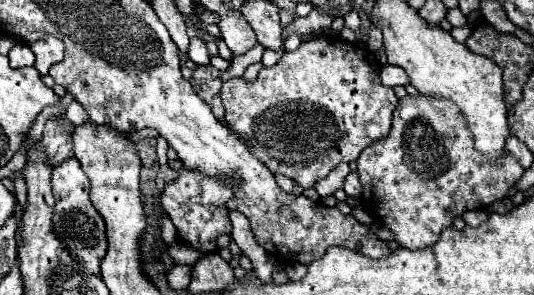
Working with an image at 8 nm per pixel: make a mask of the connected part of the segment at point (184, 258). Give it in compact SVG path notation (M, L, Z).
M172 244L168 248L168 254L174 258L176 264L196 264L196 260L202 256L198 250L190 248L190 246L184 246L184 244Z

